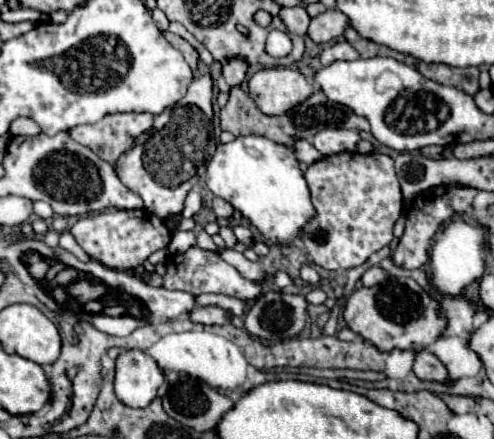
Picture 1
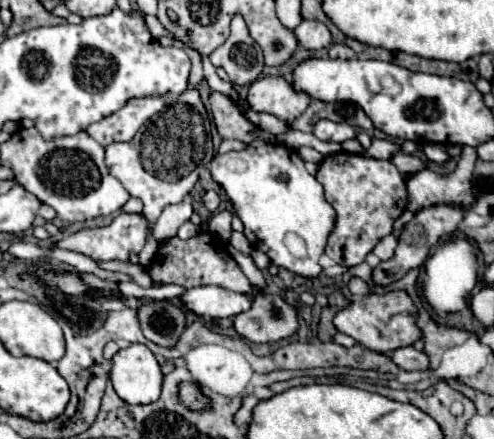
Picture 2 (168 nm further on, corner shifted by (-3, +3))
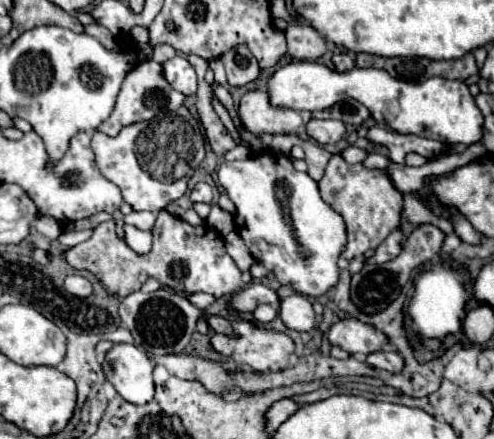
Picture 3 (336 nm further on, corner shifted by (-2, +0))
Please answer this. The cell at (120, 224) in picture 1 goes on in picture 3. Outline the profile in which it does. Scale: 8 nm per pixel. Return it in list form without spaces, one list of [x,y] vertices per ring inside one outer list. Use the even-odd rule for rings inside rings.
[[[133,211],[133,213],[129,213],[129,215],[125,215],[125,223],[127,225],[133,225],[133,227],[139,227],[139,229],[151,229],[153,227],[153,223],[155,223],[155,213],[137,213],[137,211]]]

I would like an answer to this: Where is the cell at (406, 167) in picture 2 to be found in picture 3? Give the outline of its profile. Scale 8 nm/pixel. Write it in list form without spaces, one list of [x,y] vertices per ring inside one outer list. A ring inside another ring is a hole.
[[[369,153],[367,159],[363,161],[363,165],[369,169],[383,169],[385,171],[391,165],[391,159],[385,155],[379,155],[379,153]]]

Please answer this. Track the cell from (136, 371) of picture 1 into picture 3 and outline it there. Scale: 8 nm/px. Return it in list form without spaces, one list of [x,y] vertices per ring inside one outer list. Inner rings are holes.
[[[117,343],[105,355],[103,371],[117,393],[135,405],[145,405],[155,395],[153,363],[145,351],[129,343]]]

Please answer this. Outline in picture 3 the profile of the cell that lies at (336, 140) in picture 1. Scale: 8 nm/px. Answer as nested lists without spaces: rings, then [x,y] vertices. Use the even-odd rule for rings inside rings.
[[[311,119],[307,123],[307,135],[315,139],[319,145],[337,143],[345,137],[345,125],[341,121],[323,121],[323,119]]]

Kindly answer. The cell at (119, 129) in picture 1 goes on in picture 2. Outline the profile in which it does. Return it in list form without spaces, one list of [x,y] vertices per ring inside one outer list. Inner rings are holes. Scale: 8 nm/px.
[[[164,96],[130,98],[126,106],[122,106],[112,116],[90,124],[86,132],[102,146],[108,146],[112,142],[128,142],[150,116],[164,108],[164,104]]]

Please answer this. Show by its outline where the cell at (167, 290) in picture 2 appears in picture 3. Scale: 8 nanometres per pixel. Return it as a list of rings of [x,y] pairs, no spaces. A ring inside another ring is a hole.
[[[189,293],[189,295],[185,295],[195,307],[199,307],[199,309],[203,309],[203,307],[209,307],[211,303],[215,303],[215,297],[213,295],[209,295],[209,293]]]

